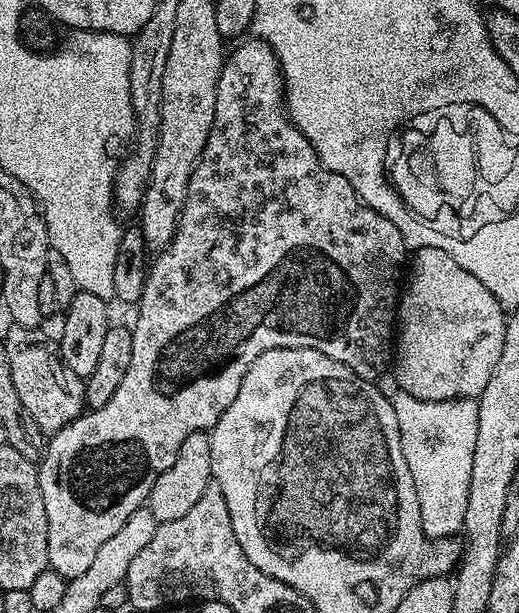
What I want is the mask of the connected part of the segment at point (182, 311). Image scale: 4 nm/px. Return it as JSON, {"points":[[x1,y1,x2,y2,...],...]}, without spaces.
{"points":[[248,38,240,43,235,45,237,48,233,52,231,49,227,53,222,66,222,74,218,78,218,98,214,102,214,126,210,130,210,138,206,138,206,146,190,178,186,202,182,206,180,220,176,223,174,238,157,255,160,257,151,261,148,269,138,305,140,313,136,316,136,324,131,325,132,349,130,366,126,366,126,378,118,382,118,390,114,390,106,406,85,411,62,430,51,433,38,464,42,502,46,502,48,519,48,566,62,574,67,581,83,574,94,563,94,558,98,558,98,549,117,530,122,530,126,518,130,518,134,510,145,507,154,482,158,482,160,475,170,470,174,458,178,458,182,442,186,442,190,434,211,430,216,425,226,406,230,406,230,402,238,398,238,386,242,386,246,370,250,370,250,366,254,366,256,359,266,350,318,350,326,354,326,358,342,362,342,366,349,368,355,376,370,381,375,381,389,367,390,357,394,352,394,309,402,288,400,267,403,264,405,267,406,264,406,245,402,234,398,226,394,226,394,222,378,214,378,210,366,206,354,186,350,186,350,182,346,182,342,174,334,174,334,170,326,167,314,146,310,146,308,139,296,129,288,116,287,108,284,107,284,75,280,72,280,63,271,46,266,41,255,38]]}

